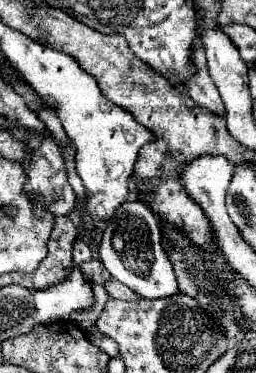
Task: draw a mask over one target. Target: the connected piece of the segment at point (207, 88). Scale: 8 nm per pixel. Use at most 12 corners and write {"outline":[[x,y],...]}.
{"outline":[[203,46],[191,58],[199,70],[183,90],[201,106],[223,116],[221,96],[207,72]]}

